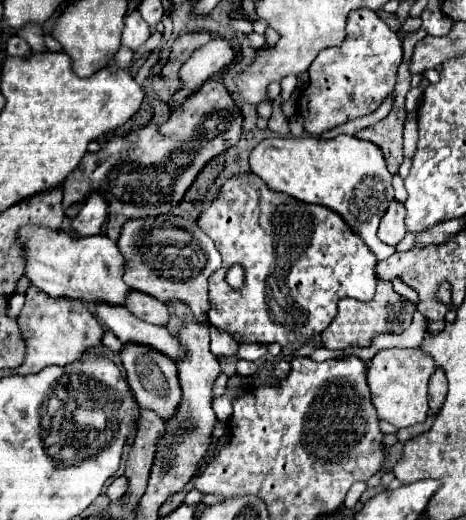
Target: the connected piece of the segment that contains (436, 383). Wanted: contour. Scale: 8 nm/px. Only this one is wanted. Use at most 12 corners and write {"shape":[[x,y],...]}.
{"shape":[[435,368],[429,380],[429,408],[441,408],[447,392],[447,376]]}

